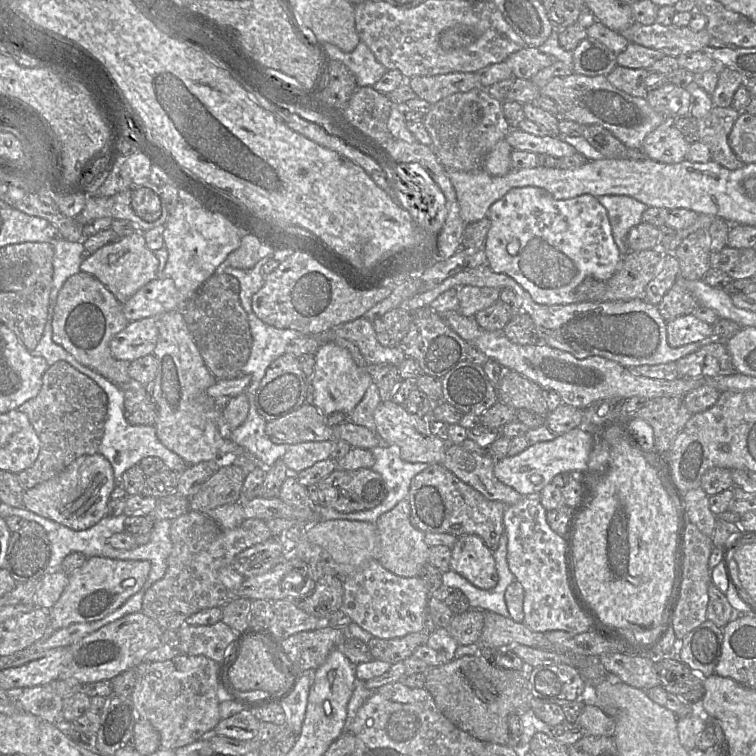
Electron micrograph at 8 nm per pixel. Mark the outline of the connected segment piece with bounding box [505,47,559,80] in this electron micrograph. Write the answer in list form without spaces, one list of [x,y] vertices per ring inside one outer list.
[[[525,47],[510,55],[505,62],[512,69],[513,78],[531,80],[539,71],[553,65],[556,61],[559,60],[540,52],[538,48]]]

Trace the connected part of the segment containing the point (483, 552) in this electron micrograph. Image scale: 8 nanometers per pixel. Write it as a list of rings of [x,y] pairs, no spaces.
[[[477,535],[457,537],[451,548],[451,569],[482,590],[491,590],[498,583],[493,551]]]

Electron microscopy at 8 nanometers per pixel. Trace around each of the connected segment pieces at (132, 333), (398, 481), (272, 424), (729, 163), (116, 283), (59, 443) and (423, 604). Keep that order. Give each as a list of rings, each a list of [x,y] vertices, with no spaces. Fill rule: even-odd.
[[[148,317],[128,325],[110,341],[111,355],[132,362],[153,353],[158,338],[157,318]]]
[[[381,443],[371,449],[375,463],[372,469],[383,478],[387,496],[373,509],[341,513],[326,506],[316,508],[317,520],[353,520],[376,524],[378,518],[393,509],[400,501],[408,499],[412,479],[427,469],[426,463],[405,462],[396,447]]]
[[[311,402],[276,420],[266,422],[265,432],[276,444],[292,445],[302,442],[335,440],[333,429]]]
[[[716,107],[697,120],[699,141],[710,150],[712,161],[721,166],[736,170],[744,163],[737,157],[729,145],[729,135],[740,112],[731,107]]]
[[[134,232],[85,257],[80,264],[80,272],[94,276],[114,295],[119,303],[124,304],[141,287],[156,279],[158,266],[157,258],[146,246],[144,233]]]
[[[59,361],[48,367],[39,393],[17,408],[27,415],[40,440],[36,461],[16,474],[21,486],[25,490],[31,489],[60,473],[77,458],[99,454],[107,407],[104,390],[69,363]]]
[[[377,559],[363,570],[343,579],[342,610],[373,637],[393,639],[423,630],[426,627],[428,590],[419,577],[401,577],[385,569]]]

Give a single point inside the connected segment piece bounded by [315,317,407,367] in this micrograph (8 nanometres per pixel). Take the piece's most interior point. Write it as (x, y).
(360, 331)

